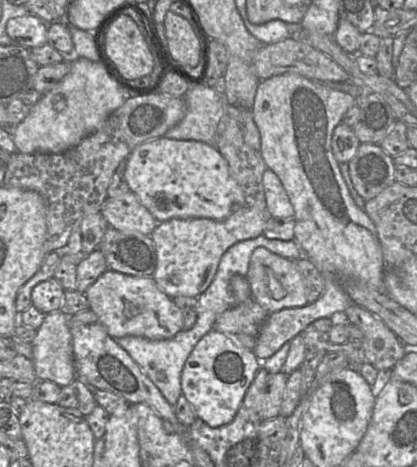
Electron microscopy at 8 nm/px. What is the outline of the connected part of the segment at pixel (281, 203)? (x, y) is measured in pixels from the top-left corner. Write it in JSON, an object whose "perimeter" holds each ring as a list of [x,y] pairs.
{"perimeter":[[[267,169],[263,174],[262,184],[270,217],[280,219],[293,218],[293,206],[279,177],[273,171]]]}

